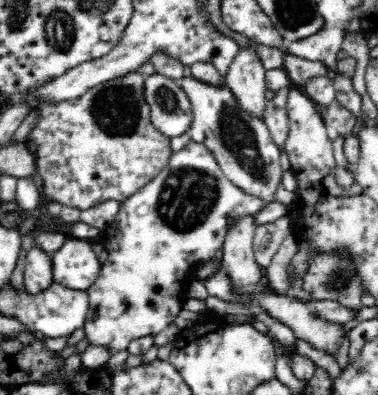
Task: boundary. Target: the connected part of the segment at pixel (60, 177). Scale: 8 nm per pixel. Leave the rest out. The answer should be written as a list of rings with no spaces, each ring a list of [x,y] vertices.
[[[137,70],[102,80],[74,98],[53,100],[51,96],[42,94],[37,100],[38,106],[34,109],[37,120],[28,129],[24,144],[33,155],[50,201],[81,211],[107,200],[121,203],[149,184],[168,164],[174,152],[171,138],[156,129],[152,123],[151,106],[145,97],[145,77]]]

